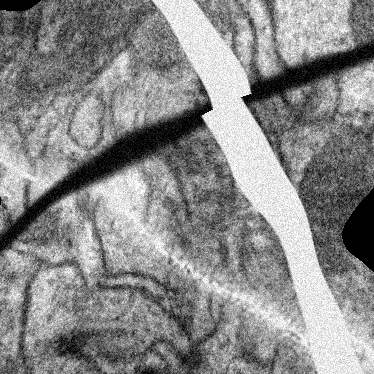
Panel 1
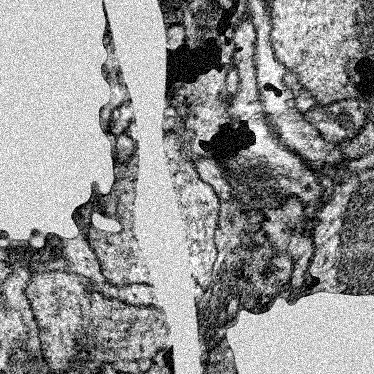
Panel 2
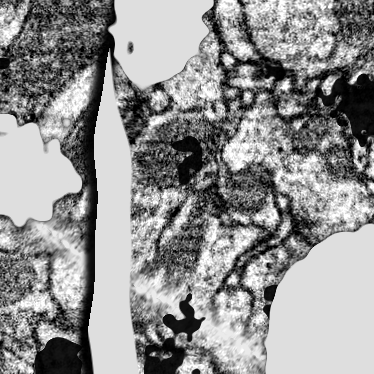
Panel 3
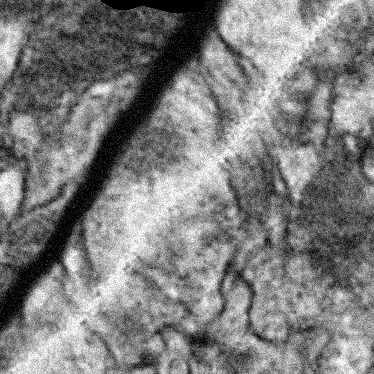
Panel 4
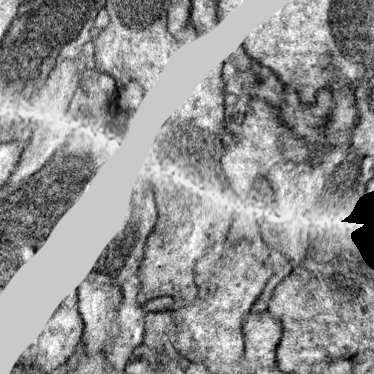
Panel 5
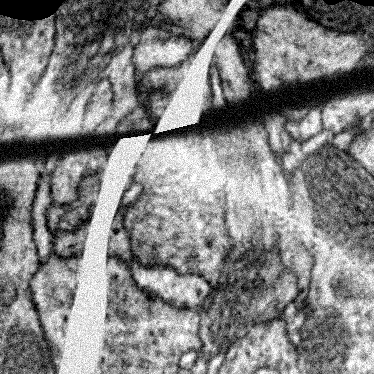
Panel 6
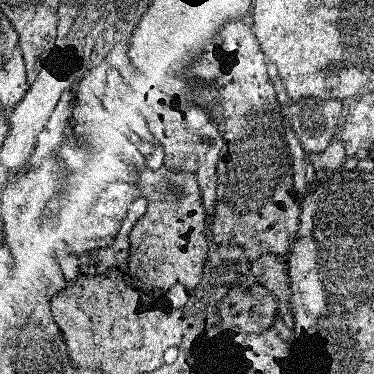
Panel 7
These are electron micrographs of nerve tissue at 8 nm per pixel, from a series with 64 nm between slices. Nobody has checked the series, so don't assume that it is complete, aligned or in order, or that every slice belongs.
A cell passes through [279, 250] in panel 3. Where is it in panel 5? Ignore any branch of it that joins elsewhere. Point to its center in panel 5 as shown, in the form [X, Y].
[329, 310]

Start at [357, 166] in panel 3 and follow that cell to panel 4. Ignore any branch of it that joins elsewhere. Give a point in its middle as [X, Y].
[356, 146]

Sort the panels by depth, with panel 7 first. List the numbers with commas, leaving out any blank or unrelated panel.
7, 6, 2, 1, 4, 5, 3

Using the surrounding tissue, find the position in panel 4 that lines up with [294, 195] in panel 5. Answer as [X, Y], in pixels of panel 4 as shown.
[294, 169]

